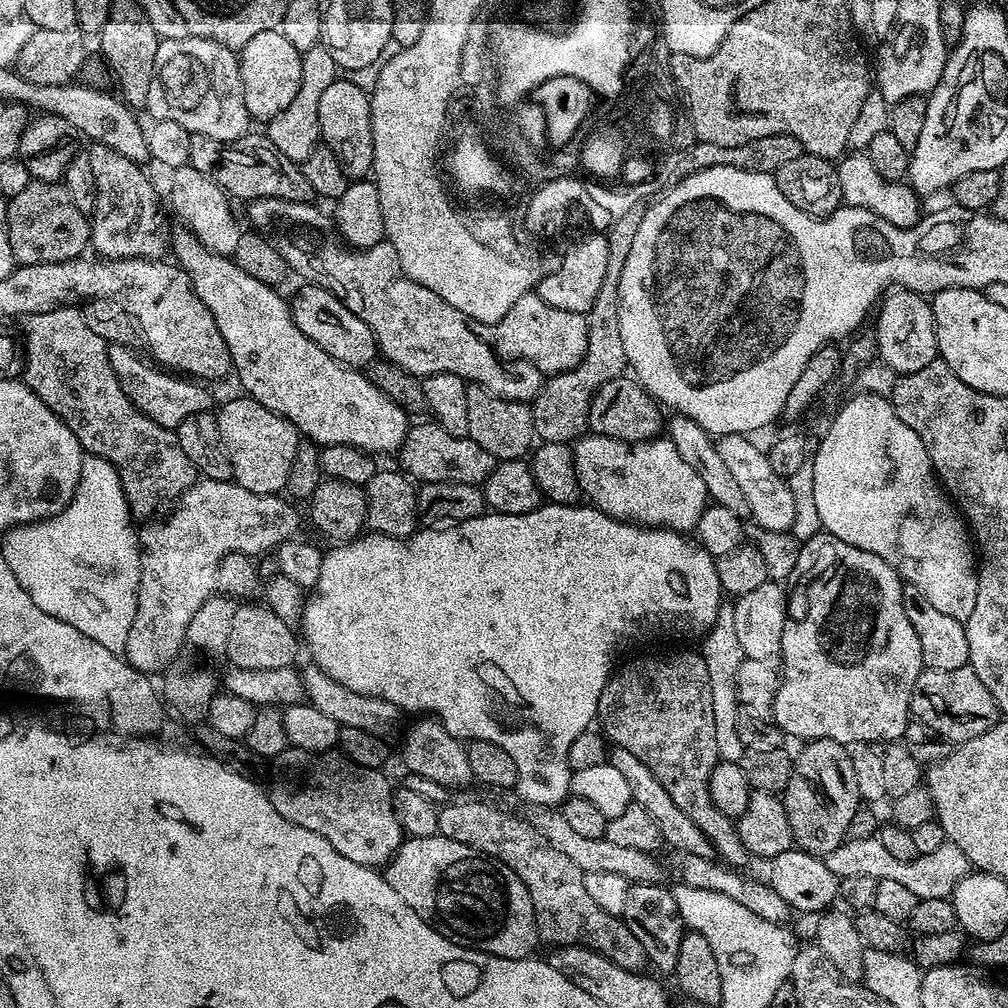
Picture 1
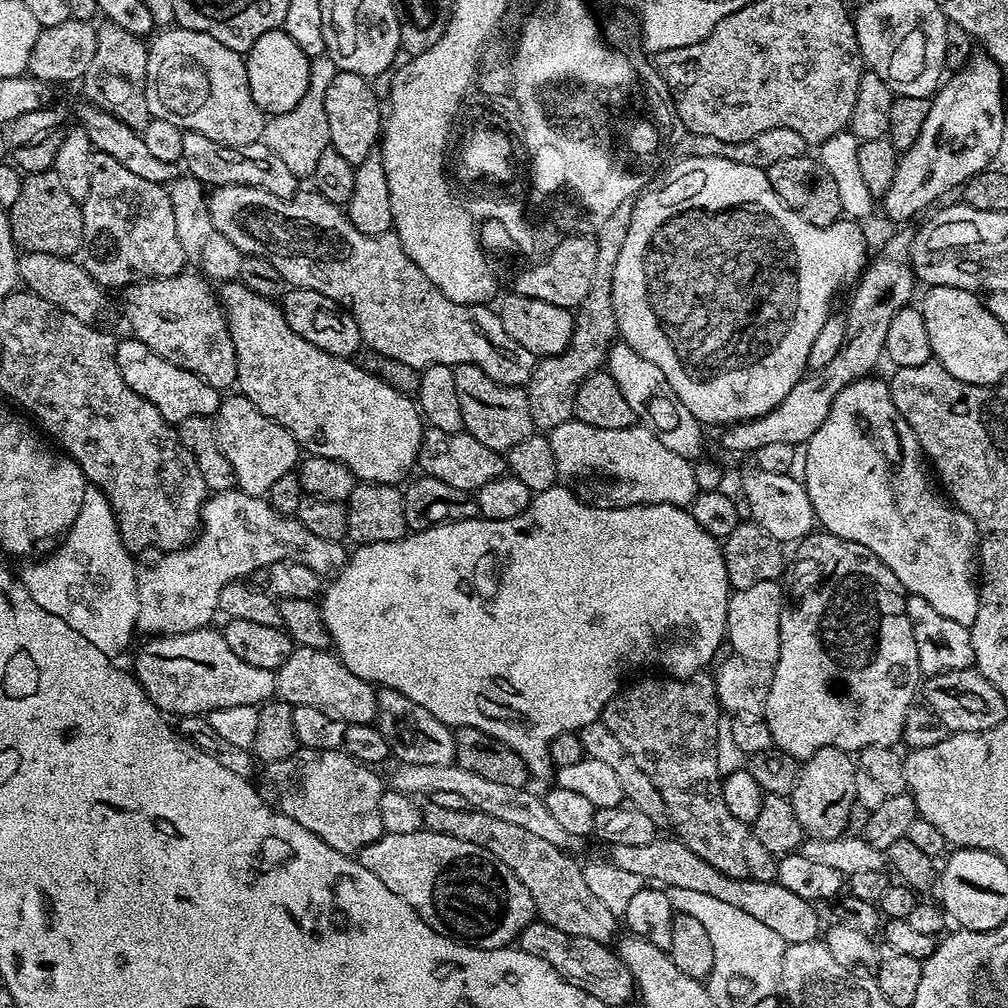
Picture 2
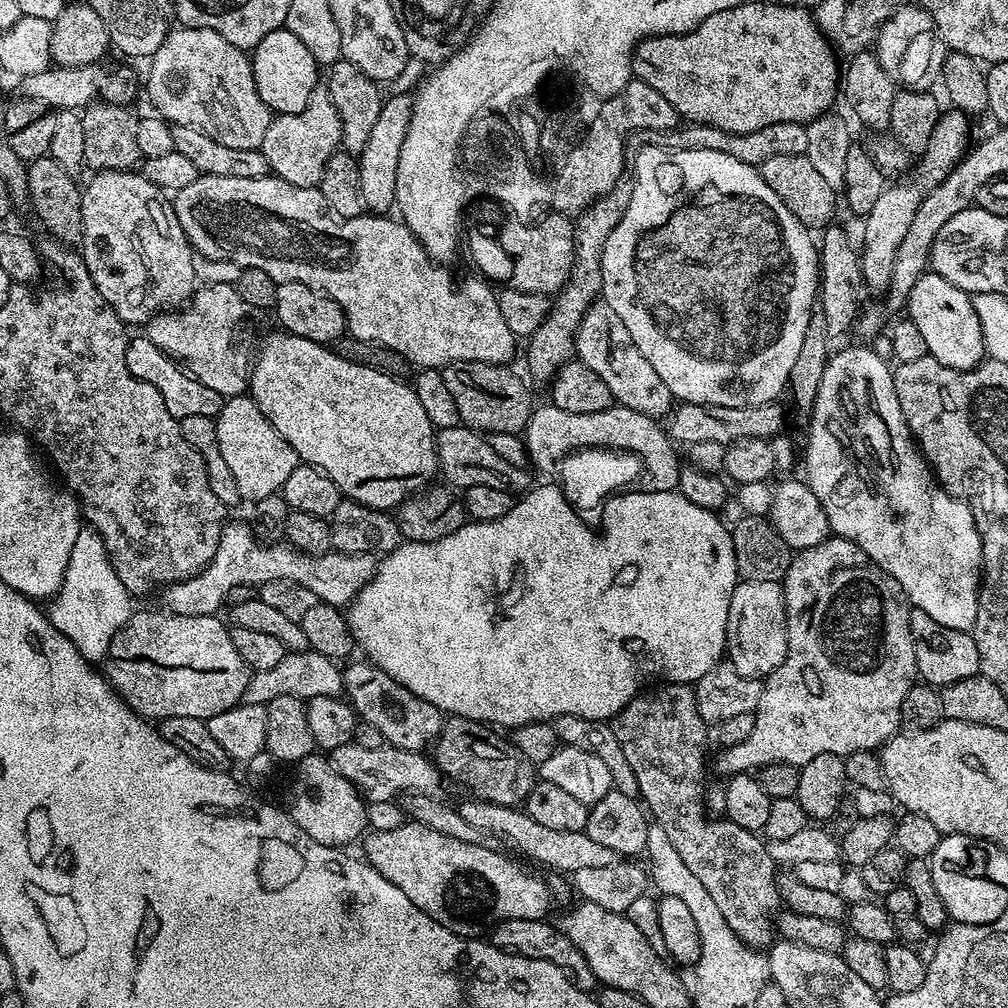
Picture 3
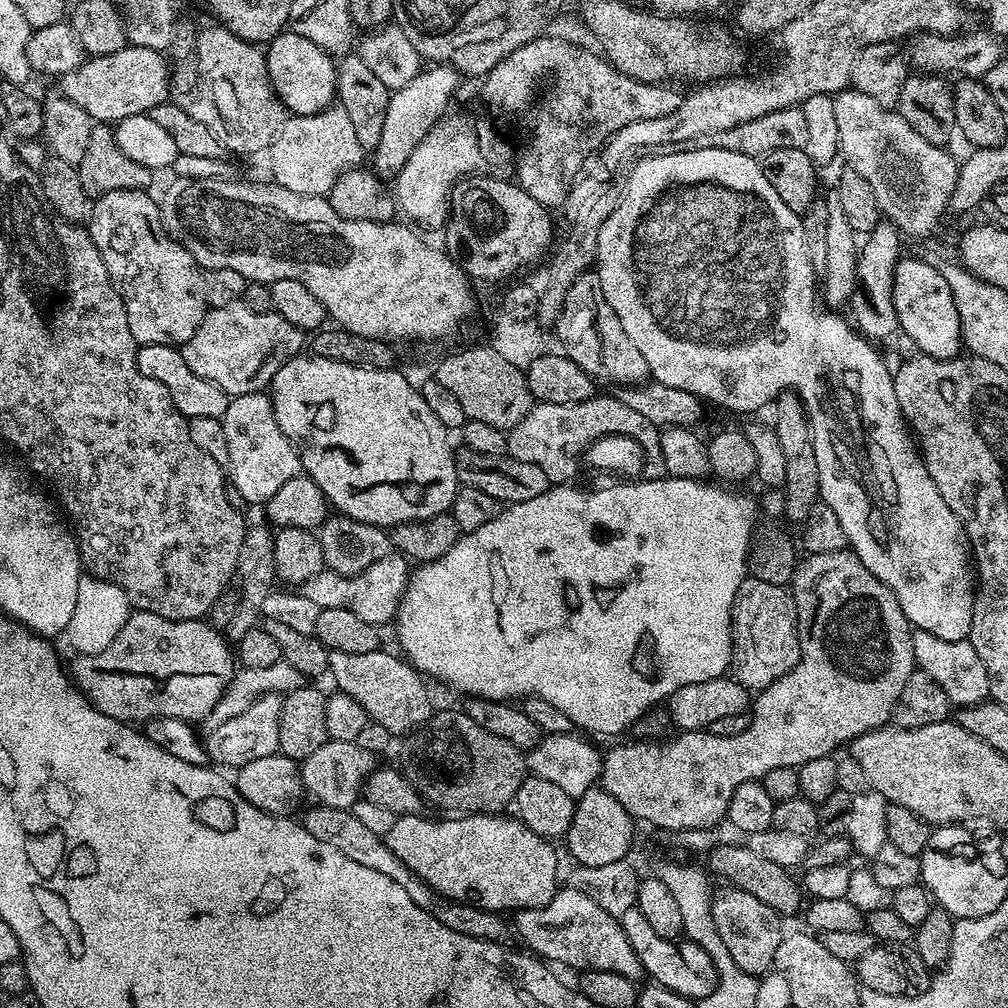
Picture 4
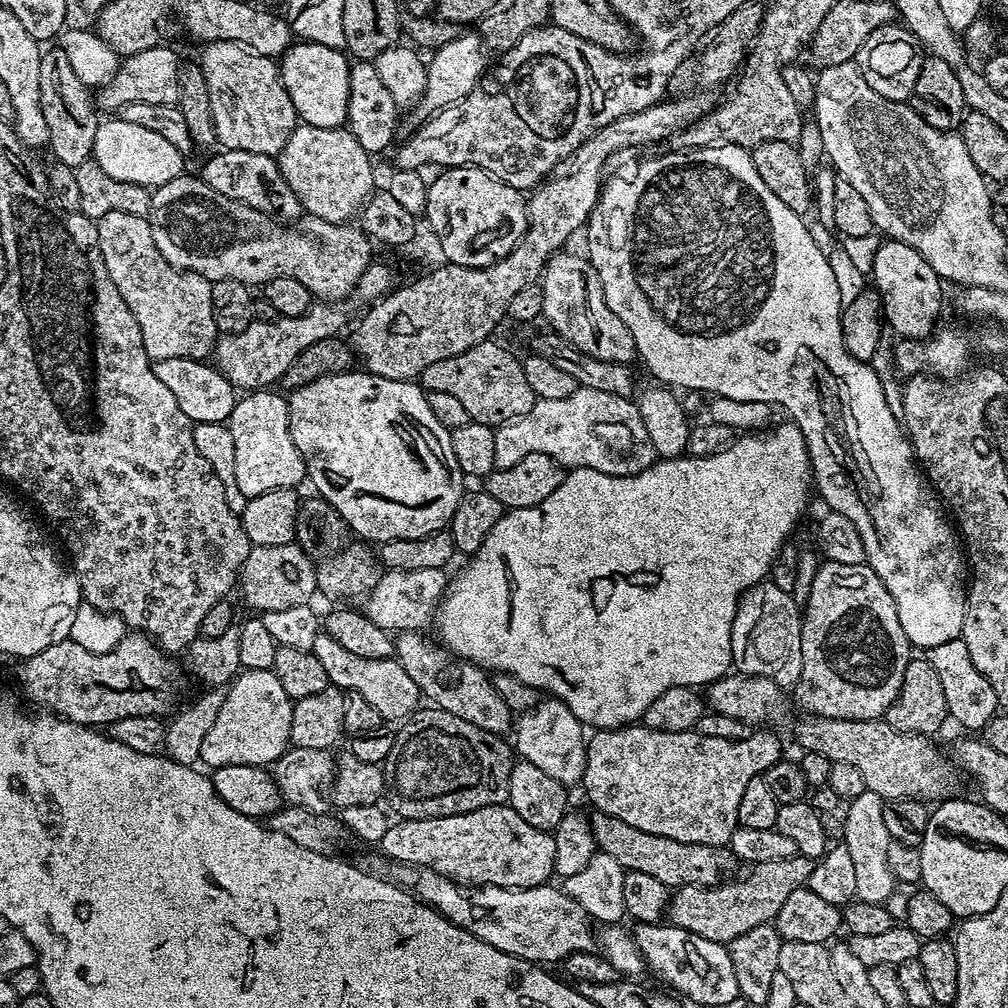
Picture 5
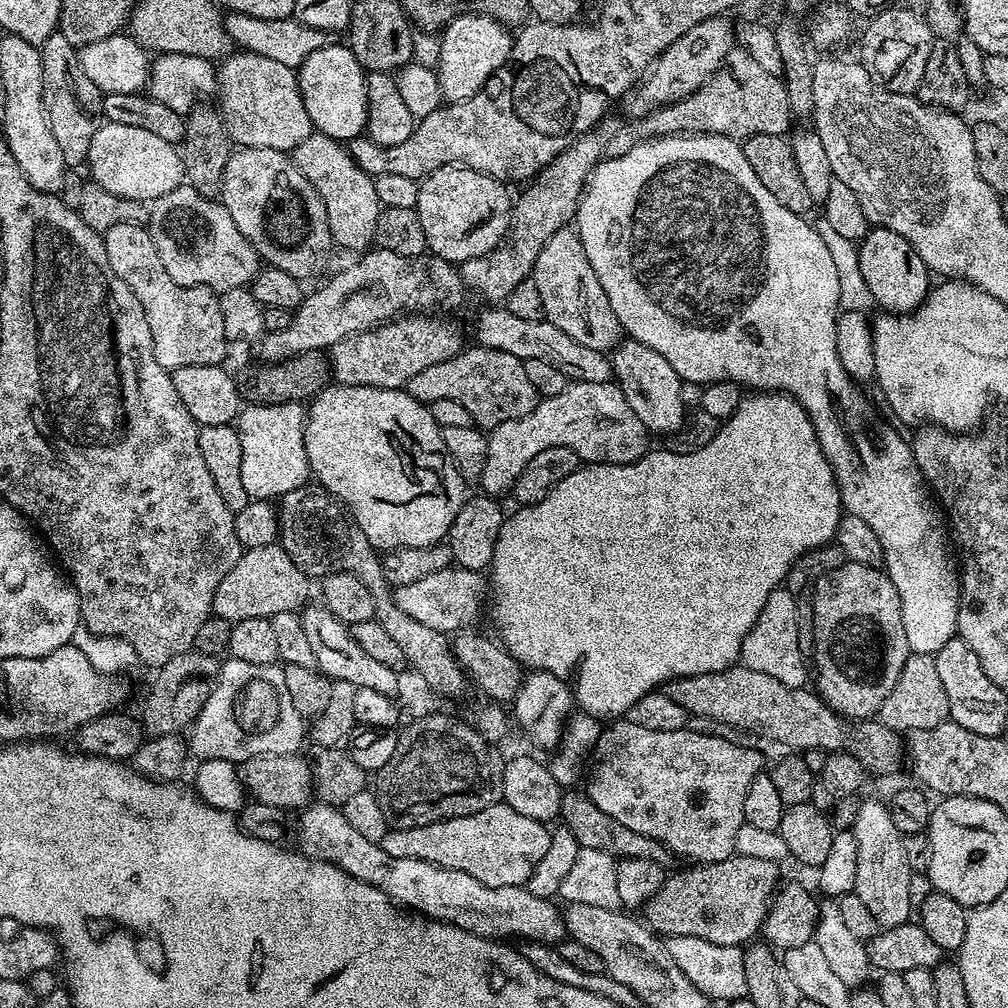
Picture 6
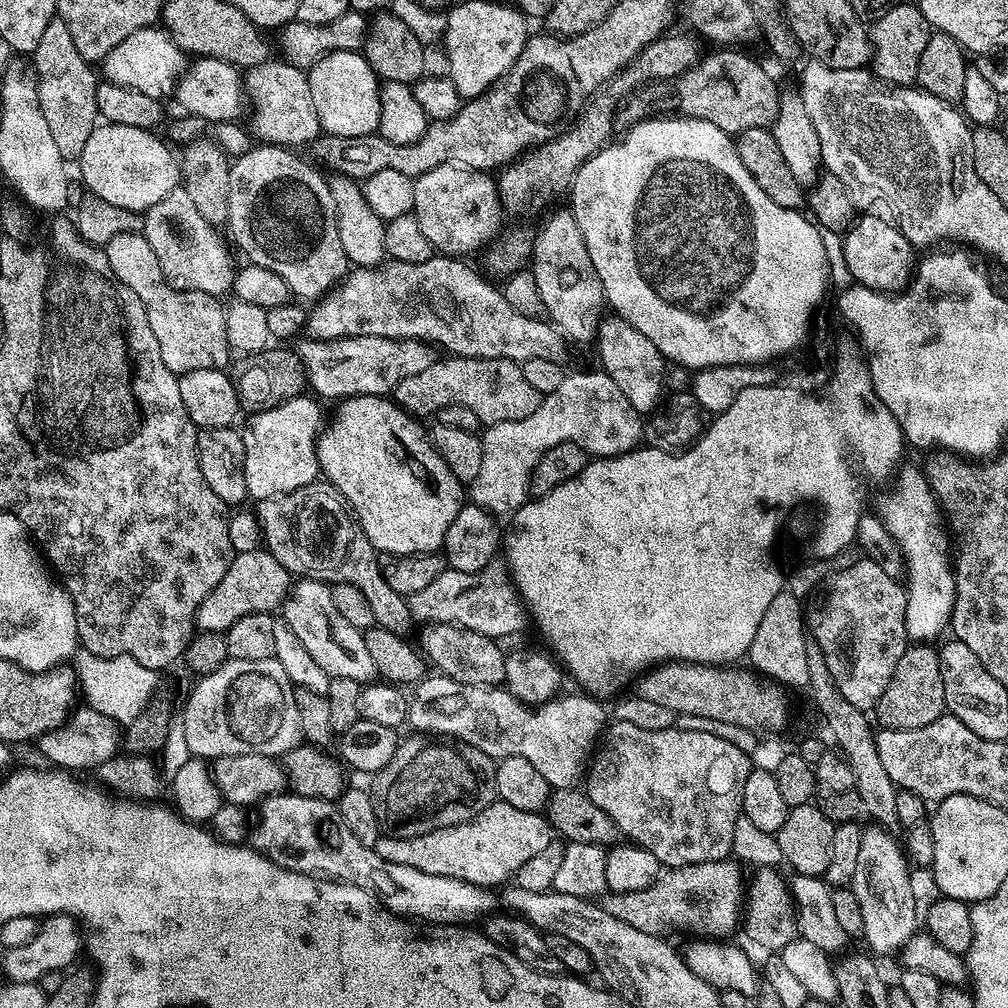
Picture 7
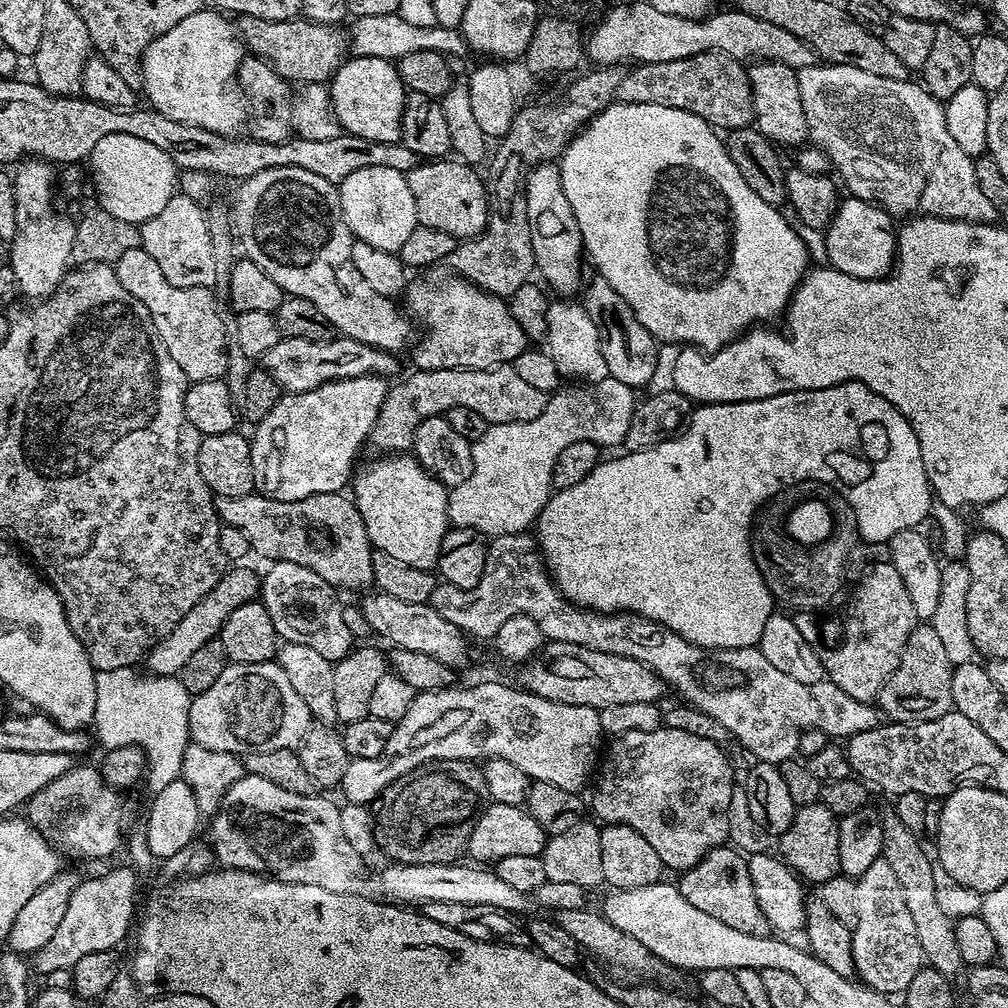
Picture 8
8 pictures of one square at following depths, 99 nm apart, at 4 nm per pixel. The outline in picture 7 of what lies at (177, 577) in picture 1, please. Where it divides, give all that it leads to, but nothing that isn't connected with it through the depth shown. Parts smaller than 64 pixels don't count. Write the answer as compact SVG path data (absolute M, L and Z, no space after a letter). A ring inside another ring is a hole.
M500 558L490 561L486 567L484 567L482 570L478 570L474 574L466 574L465 572L459 572L453 568L445 567L444 572L442 574L438 574L438 578L434 578L434 582L430 582L430 586L426 586L424 589L418 590L418 594L407 597L407 602L408 608L417 621L420 619L420 622L427 622L429 624L457 624L466 630L474 630L478 634L482 634L483 636L491 636L493 638L501 638L500 636L512 636L515 634L515 632L522 631L524 628L524 623L526 623L527 620L530 620L530 612L526 607L525 600L520 596L520 589L516 587L516 583L513 580L510 568L508 564Z

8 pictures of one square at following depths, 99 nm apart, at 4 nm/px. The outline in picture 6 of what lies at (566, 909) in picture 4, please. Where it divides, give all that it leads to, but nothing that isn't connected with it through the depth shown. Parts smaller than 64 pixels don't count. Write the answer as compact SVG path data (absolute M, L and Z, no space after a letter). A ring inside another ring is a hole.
M309 803L299 816L299 851L338 866L346 874L382 890L397 905L413 913L427 916L429 920L442 920L489 938L521 936L521 941L551 946L565 939L561 909L556 909L551 899L536 896L527 887L491 888L478 882L478 878L470 878L470 874L462 870L440 868L424 860L386 854L379 844L366 842L366 838L362 838L362 834L358 834L358 830L346 822L343 811L331 804Z

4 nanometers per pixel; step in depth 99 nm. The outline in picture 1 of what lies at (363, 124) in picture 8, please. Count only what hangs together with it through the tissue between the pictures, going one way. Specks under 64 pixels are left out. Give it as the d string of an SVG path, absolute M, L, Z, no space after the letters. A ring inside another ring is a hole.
M278 30L257 34L255 38L250 38L250 42L246 42L244 48L239 49L242 94L246 98L246 110L253 121L273 120L282 114L282 110L286 110L286 106L290 106L290 102L294 102L294 94L298 94L298 86L302 82L301 55Z

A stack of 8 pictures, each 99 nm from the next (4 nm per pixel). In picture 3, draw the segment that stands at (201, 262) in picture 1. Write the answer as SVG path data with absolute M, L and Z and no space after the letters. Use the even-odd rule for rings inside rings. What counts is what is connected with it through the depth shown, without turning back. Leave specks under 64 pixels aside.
M275 330L259 345L252 365L250 395L266 414L270 426L294 446L303 463L321 468L338 486L341 497L367 508L395 510L403 500L415 496L437 479L436 434L426 410L418 402L411 383L387 376L377 368L355 364L342 358L331 347L310 338L298 338L289 332Z

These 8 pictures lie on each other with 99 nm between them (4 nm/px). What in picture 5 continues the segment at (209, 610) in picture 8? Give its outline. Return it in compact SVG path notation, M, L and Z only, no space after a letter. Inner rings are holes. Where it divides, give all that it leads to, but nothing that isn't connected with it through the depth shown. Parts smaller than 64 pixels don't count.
M293 542L282 546L254 546L246 554L246 562L240 571L238 593L260 614L270 610L288 610L290 606L302 606L317 595L316 564L313 557Z

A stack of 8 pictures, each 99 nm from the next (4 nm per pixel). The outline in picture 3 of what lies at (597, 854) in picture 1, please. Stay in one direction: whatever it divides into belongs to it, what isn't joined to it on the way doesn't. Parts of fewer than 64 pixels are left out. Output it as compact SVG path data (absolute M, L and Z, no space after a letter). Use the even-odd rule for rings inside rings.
M347 744L331 749L330 759L332 764L351 784L357 788L368 804L386 802L393 798L403 797L405 794L413 796L422 794L435 800L445 795L445 777L440 775L439 768L431 759L427 760L424 752L411 752L385 746L378 750L366 750L357 744Z

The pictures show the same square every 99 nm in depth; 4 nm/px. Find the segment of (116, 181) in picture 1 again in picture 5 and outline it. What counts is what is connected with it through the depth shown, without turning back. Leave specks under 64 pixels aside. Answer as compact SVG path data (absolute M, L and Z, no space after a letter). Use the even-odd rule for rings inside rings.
M114 212L97 220L96 229L98 246L102 250L106 270L110 270L110 278L114 278L118 294L122 294L134 318L138 318L138 330L142 330L142 346L146 346L149 360L153 362L162 358L204 360L207 352L209 355L213 351L218 339L218 317L216 307L212 304L212 281L196 272L185 272L183 268L176 268L170 262L166 262L166 258L162 258L162 254L154 246L154 234L145 217Z

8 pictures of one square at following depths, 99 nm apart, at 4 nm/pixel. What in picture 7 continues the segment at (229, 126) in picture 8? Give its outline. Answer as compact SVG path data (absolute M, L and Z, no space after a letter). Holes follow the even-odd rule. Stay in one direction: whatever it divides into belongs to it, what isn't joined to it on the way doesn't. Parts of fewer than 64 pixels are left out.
M153 26L134 30L126 42L118 42L118 46L114 46L114 50L110 50L110 54L102 61L103 75L116 84L142 90L142 94L150 94L150 98L163 101L164 96L172 96L177 91L178 81L185 75L184 59L184 49L171 35L163 27Z

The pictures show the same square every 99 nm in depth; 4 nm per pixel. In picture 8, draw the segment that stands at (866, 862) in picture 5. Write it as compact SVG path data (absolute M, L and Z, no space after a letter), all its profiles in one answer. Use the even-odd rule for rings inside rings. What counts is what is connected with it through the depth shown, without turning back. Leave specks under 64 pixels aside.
M883 859L876 860L866 874L856 880L858 886L858 926L852 929L852 953L859 979L876 992L902 994L922 966L924 954L919 945L909 907L902 898L897 876Z

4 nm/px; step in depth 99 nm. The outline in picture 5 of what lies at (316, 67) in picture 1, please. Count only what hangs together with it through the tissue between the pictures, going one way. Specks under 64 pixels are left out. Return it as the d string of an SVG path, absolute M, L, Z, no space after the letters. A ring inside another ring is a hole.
M303 122L297 123L290 138L286 138L286 146L278 157L280 172L299 198L301 209L335 224L351 221L372 195L372 160L347 127L323 128Z

